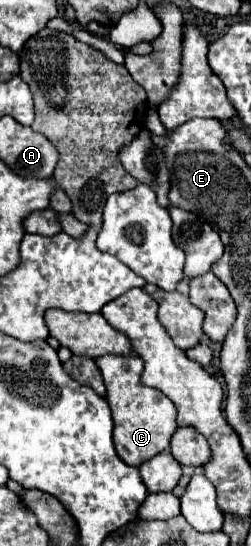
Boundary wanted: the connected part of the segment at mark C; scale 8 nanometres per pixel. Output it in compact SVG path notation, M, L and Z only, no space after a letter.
M135 354L131 356L101 356L95 360L107 388L107 404L113 412L113 442L119 458L129 466L141 466L149 458L157 456L165 448L169 448L169 440L177 430L175 422L175 404L159 390L141 384L143 360Z

